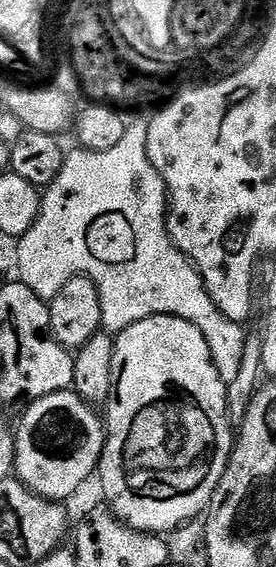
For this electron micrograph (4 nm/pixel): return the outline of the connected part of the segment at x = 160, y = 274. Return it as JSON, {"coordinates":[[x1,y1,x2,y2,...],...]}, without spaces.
{"coordinates":[[130,120,126,124,123,139,119,139,119,143,115,143,115,147,111,147,107,151,91,151,90,149,77,147,74,148,74,153,72,151,66,152,65,162,59,171,59,175,44,190,41,198,41,207,37,210,37,218,34,219,32,227,16,242,18,273,16,273,16,276,19,278,21,284,31,287,31,291,35,291,35,295,39,295,47,303,52,301,53,296,63,287,63,283,67,283,71,278,75,276,90,277,101,296,102,330,110,335,122,333,127,327,131,327,148,317,178,317,187,323,191,323,191,327,199,327,199,331,203,331,203,339,207,339,207,347,211,347,211,359,215,363,219,375,228,383,235,379,235,375,239,375,239,366,243,363,243,347,245,346,247,333,242,326,236,325,231,319,227,319,227,315,223,315,223,311,219,311,219,307,215,307,215,303,211,299,211,295,207,291,207,287,203,283,203,279,200,273,198,273,197,268,190,265,189,260,173,246,173,240,170,239,169,233,165,229,165,215,167,212,165,184,159,175,159,171,155,171,155,167,147,155,148,130,148,120]]}

